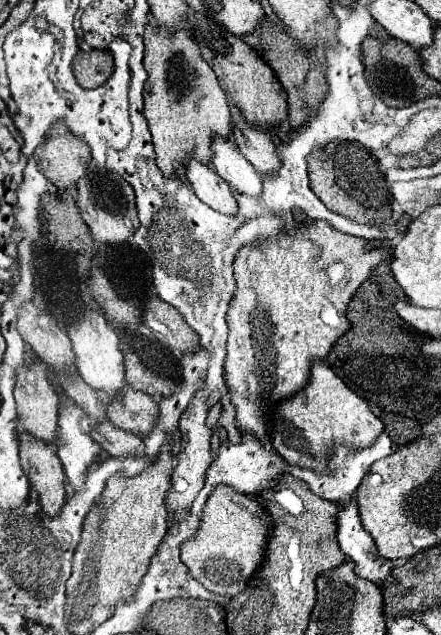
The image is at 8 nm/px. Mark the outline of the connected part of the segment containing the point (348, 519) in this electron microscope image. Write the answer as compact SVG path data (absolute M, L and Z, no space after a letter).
M355 499L341 503L341 511L337 513L337 541L339 549L353 559L359 577L377 585L393 579L389 561L377 555L371 535L361 525Z

